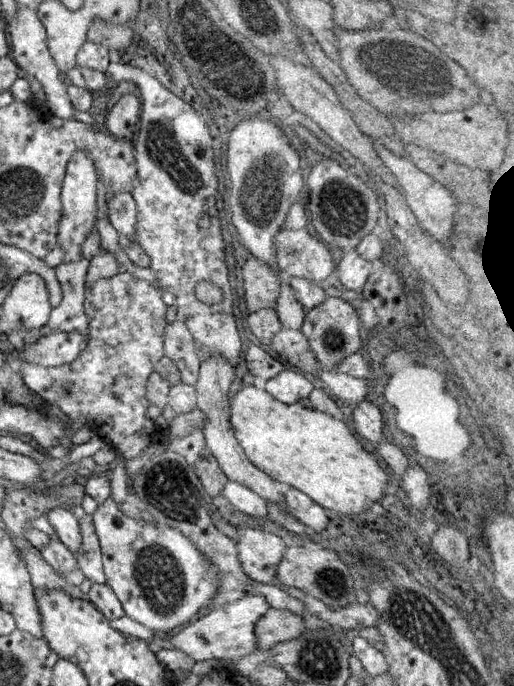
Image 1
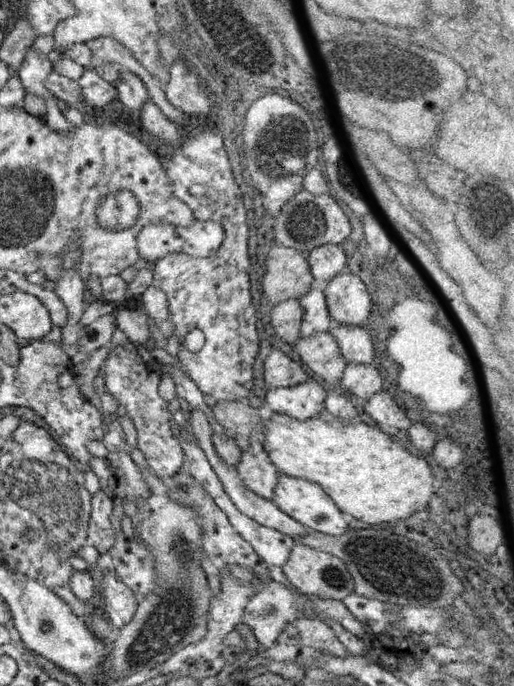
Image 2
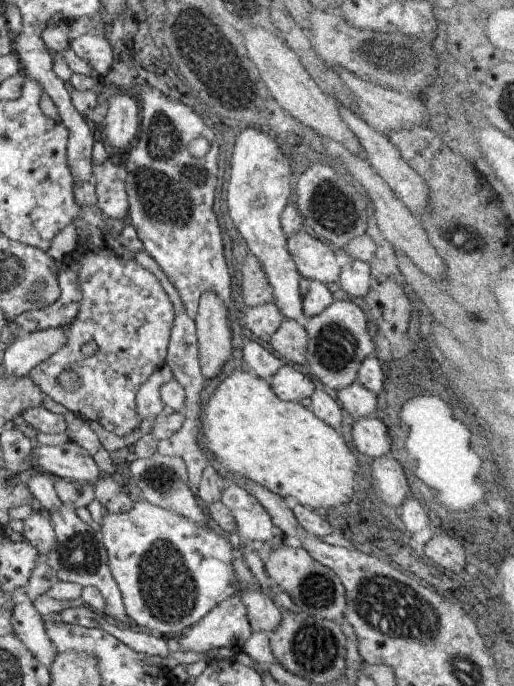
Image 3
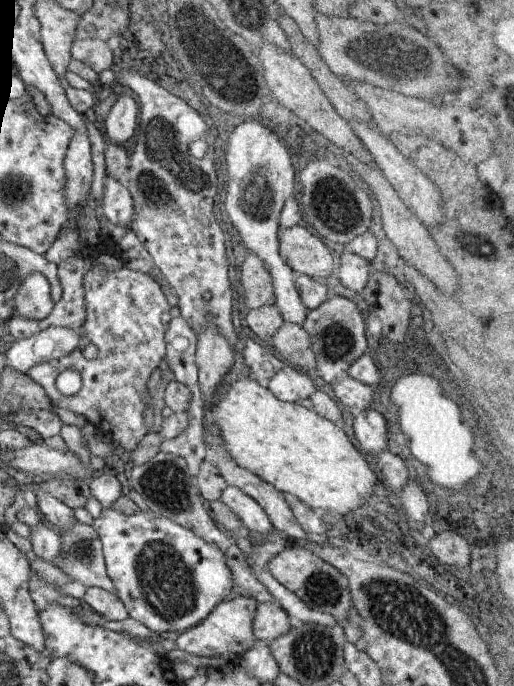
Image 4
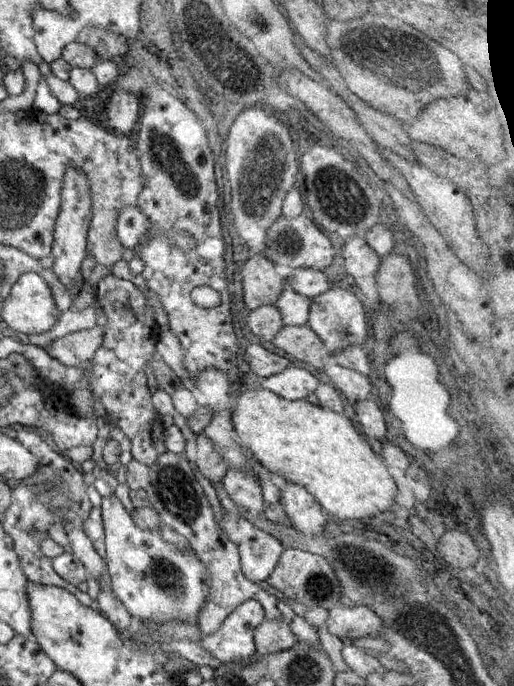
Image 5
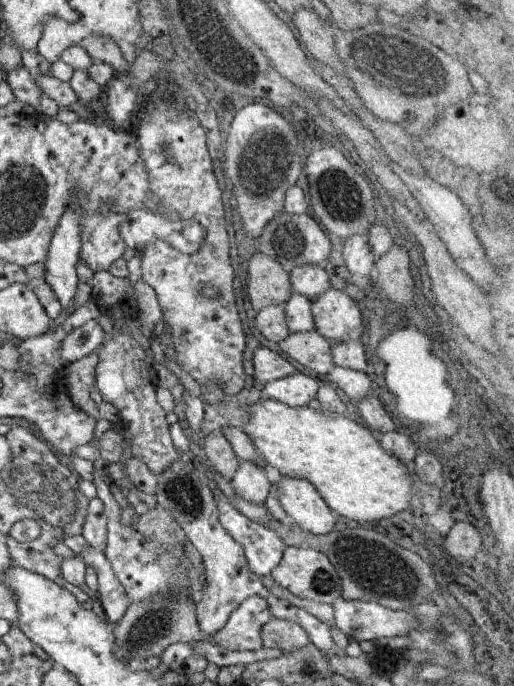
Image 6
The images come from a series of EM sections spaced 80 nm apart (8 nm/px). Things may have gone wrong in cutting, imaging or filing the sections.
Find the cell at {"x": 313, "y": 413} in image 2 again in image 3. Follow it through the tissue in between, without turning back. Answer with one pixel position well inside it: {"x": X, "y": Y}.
{"x": 289, "y": 385}

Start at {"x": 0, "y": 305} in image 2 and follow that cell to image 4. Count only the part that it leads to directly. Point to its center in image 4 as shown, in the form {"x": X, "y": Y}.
{"x": 33, "y": 300}

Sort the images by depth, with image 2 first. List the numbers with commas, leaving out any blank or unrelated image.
2, 6, 5, 1, 4, 3

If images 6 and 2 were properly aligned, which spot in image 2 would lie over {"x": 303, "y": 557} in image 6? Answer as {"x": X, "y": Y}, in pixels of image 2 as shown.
{"x": 313, "y": 555}

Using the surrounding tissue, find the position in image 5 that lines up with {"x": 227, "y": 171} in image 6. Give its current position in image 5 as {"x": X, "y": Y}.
{"x": 228, "y": 176}

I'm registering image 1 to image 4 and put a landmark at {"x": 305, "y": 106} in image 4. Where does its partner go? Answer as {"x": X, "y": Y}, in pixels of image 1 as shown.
{"x": 314, "y": 111}

